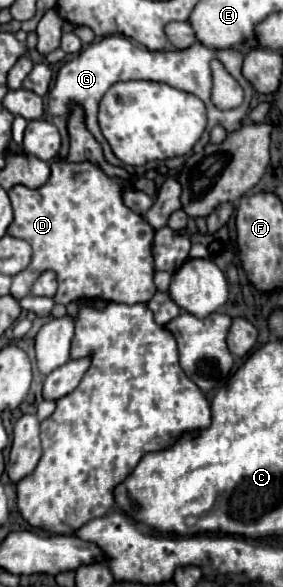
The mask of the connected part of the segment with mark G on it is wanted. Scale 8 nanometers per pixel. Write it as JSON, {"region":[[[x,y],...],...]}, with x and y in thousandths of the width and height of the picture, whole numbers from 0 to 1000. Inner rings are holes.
{"region":[[[389,60],[332,70],[325,77],[311,77],[304,83],[290,83],[254,104],[233,104],[205,128],[198,128],[198,141],[191,152],[177,155],[177,175],[170,175],[170,193],[177,193],[177,206],[198,213],[216,230],[216,250],[205,264],[216,271],[230,271],[244,259],[244,230],[237,221],[240,193],[254,179],[283,179],[297,186],[297,213],[311,216],[311,223],[360,244],[367,250],[367,267],[382,278],[410,281],[410,284],[438,284],[459,298],[481,298],[481,288],[459,281],[438,281],[424,271],[410,271],[410,264],[396,261],[382,240],[367,237],[367,230],[353,227],[346,216],[346,175],[360,169],[360,162],[382,155],[389,145],[417,141],[417,138],[459,138],[459,135],[523,135],[523,138],[572,138],[615,152],[678,158],[693,165],[707,165],[735,186],[735,216],[714,230],[714,237],[693,244],[686,257],[707,257],[728,244],[735,244],[735,227],[756,213],[784,213],[799,223],[834,223],[848,216],[848,199],[862,199],[862,193],[876,189],[883,169],[898,162],[898,148],[890,141],[876,141],[876,135],[862,135],[855,128],[855,94],[848,90],[820,90],[820,83],[792,83],[792,87],[763,87],[763,83],[735,83],[714,73],[686,73],[678,80],[650,85],[615,87],[534,87],[459,63],[435,60]],[[770,101],[784,104],[784,111],[799,114],[799,121],[862,148],[862,175],[841,186],[806,186],[806,189],[777,189],[756,182],[756,175],[742,172],[742,152],[749,152],[749,118],[742,118],[742,104]]]}

